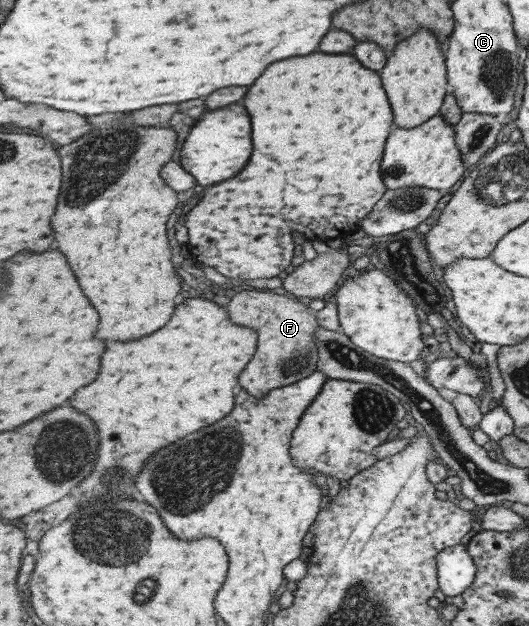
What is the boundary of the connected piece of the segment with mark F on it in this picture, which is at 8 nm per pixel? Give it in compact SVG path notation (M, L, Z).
M236 290L226 307L229 320L235 325L250 327L257 334L256 352L250 358L246 370L242 370L242 388L256 396L265 394L279 386L286 386L306 378L318 368L315 332L318 326L315 311L299 299L278 295L270 290Z

